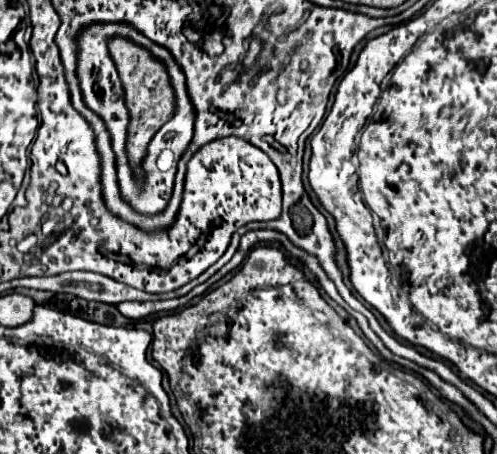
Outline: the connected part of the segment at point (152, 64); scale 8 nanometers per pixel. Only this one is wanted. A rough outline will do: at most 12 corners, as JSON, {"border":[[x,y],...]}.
{"border":[[127,38],[109,42],[131,114],[137,170],[173,116],[165,66]]}

